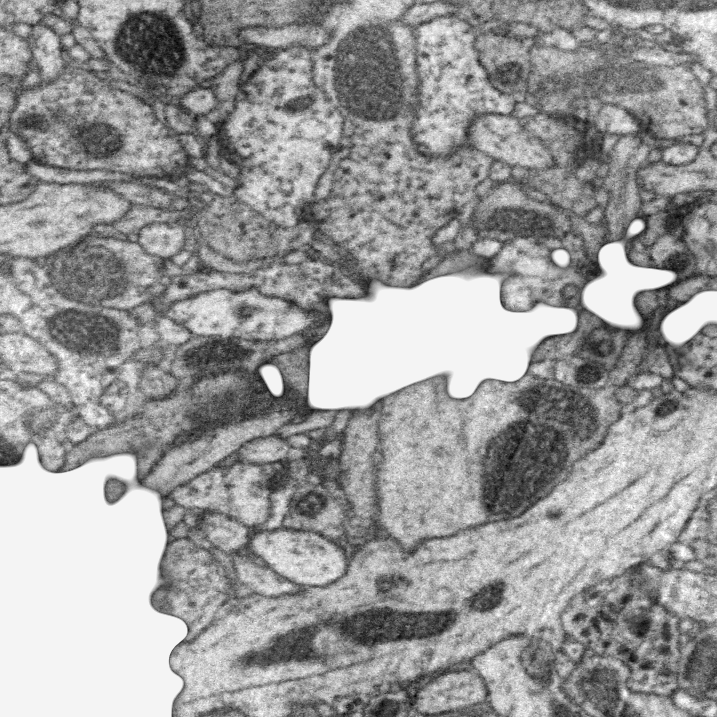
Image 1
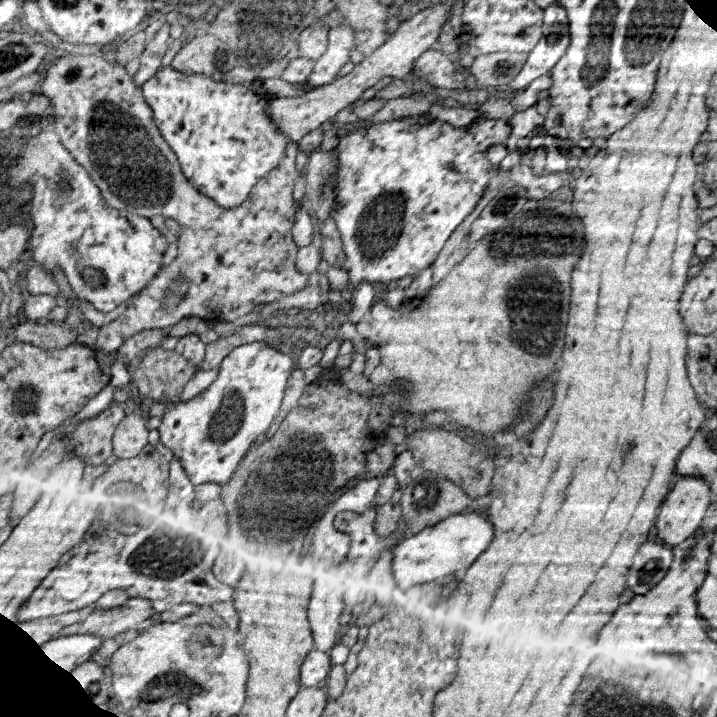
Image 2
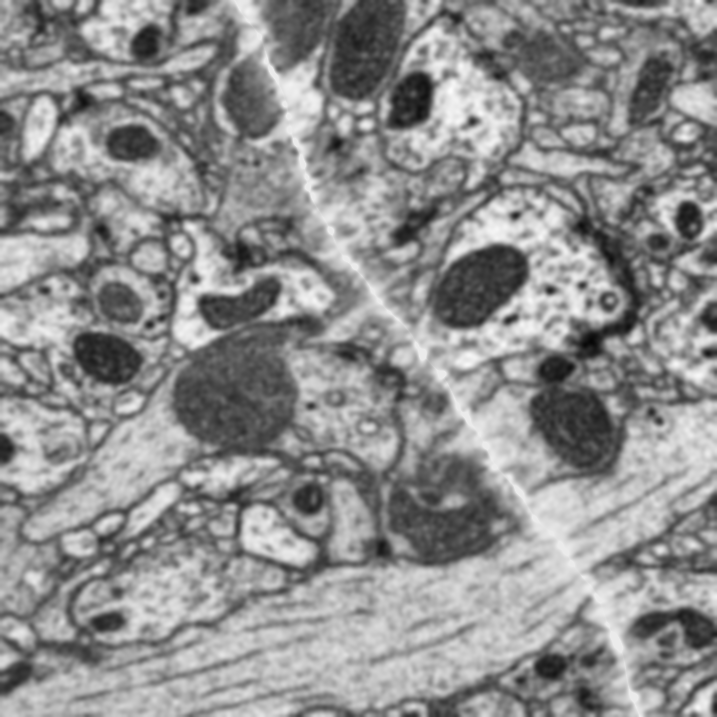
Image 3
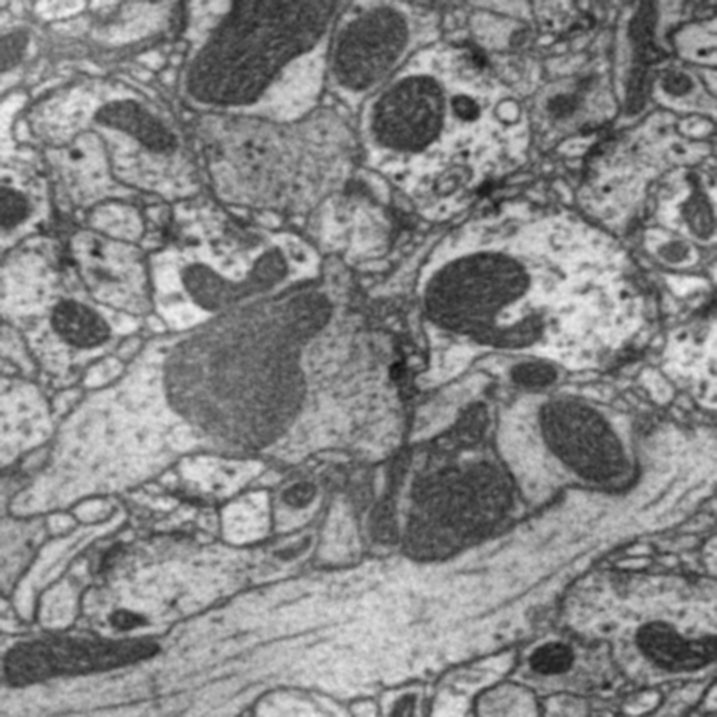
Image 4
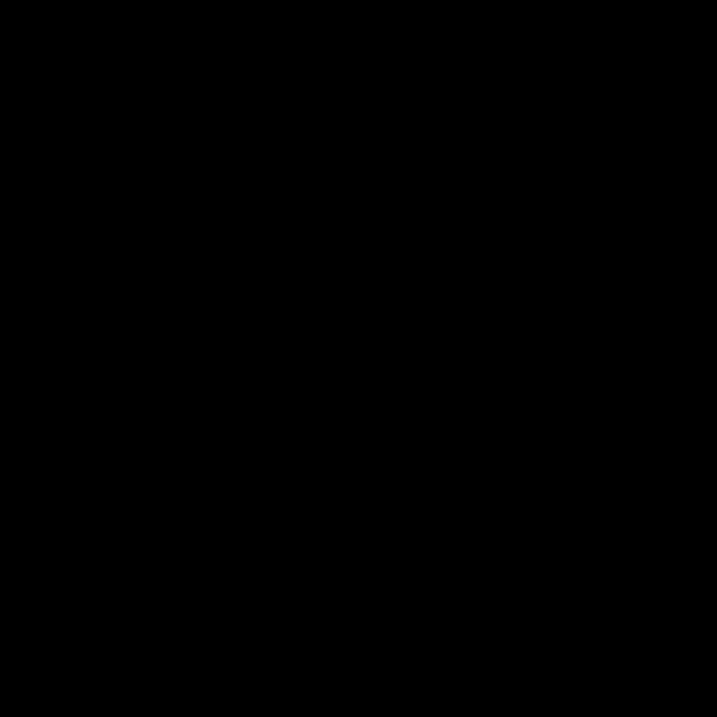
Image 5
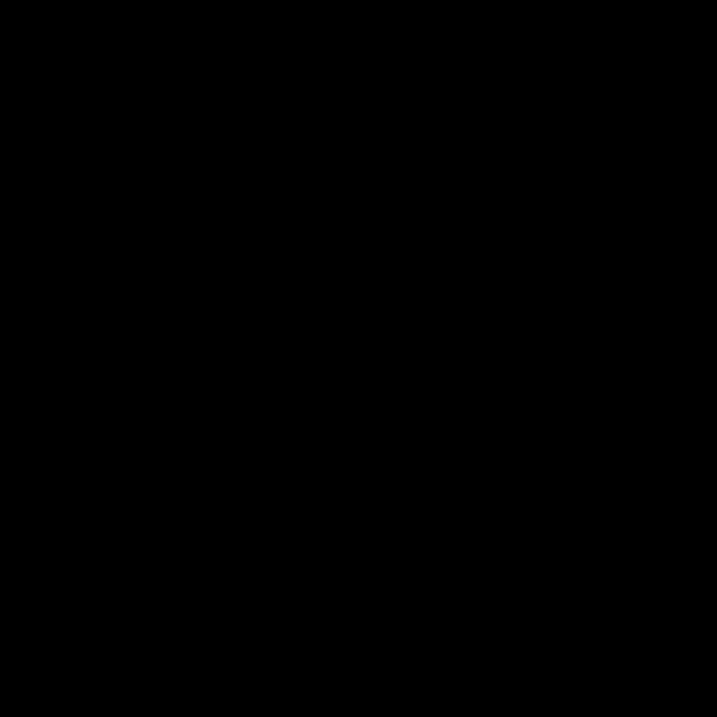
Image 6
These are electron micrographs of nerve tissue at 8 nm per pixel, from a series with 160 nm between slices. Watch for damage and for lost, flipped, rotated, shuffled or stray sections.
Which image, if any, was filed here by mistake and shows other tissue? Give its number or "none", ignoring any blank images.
none

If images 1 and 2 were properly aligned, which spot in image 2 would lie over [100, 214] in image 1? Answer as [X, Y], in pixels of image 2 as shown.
[82, 461]

